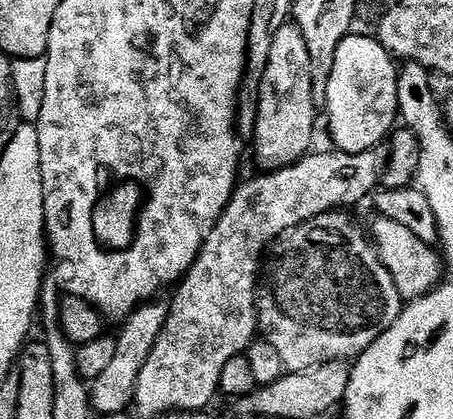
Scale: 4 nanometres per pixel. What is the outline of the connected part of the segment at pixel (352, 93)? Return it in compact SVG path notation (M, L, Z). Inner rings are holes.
M349 34L334 54L334 70L328 79L328 128L337 149L350 154L383 145L397 127L398 64L393 55L380 45L377 37Z

